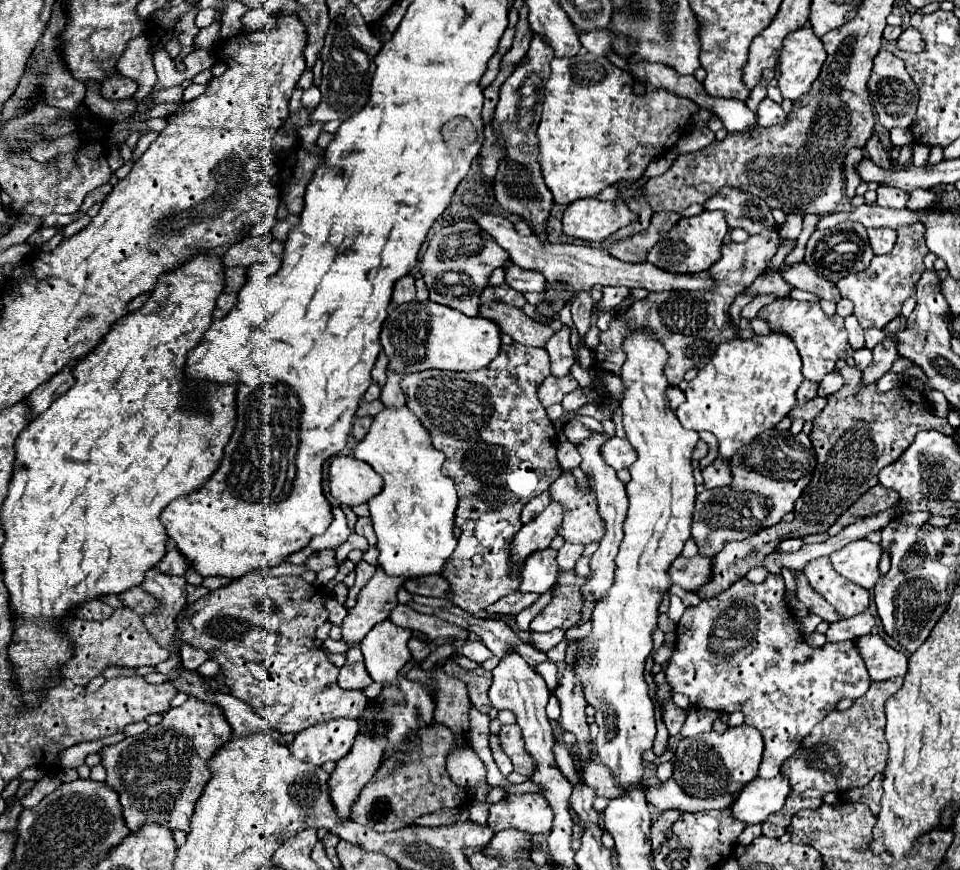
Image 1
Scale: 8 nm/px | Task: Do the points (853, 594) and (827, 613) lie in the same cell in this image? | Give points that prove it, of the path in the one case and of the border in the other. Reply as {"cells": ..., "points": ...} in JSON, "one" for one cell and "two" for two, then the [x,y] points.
{"cells":"two","points":[[804,570],[806,580],[809,580],[811,587],[815,591],[818,591],[836,609],[837,615],[839,615],[840,619]]}

